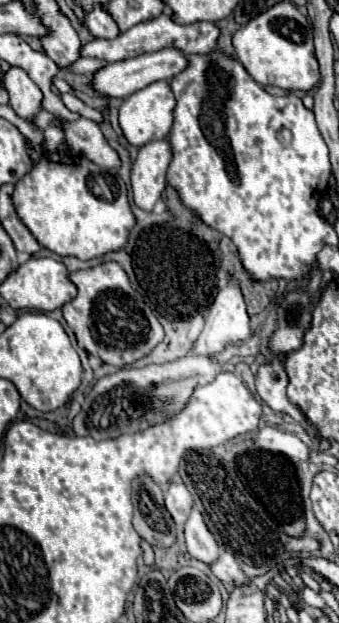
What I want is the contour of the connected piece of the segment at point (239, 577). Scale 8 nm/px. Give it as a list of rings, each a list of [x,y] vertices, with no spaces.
[[[221,553],[221,557],[211,565],[213,575],[217,575],[225,585],[237,587],[237,585],[245,585],[245,581],[249,581],[249,577],[241,571],[237,559],[231,553]]]

